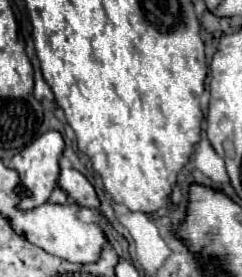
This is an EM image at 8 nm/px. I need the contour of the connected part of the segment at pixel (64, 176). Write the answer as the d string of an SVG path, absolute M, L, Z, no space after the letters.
M69 168L69 170L61 170L59 174L59 186L75 198L75 202L79 206L87 206L87 208L99 208L99 198L95 194L95 188L91 186L91 182L77 170Z

